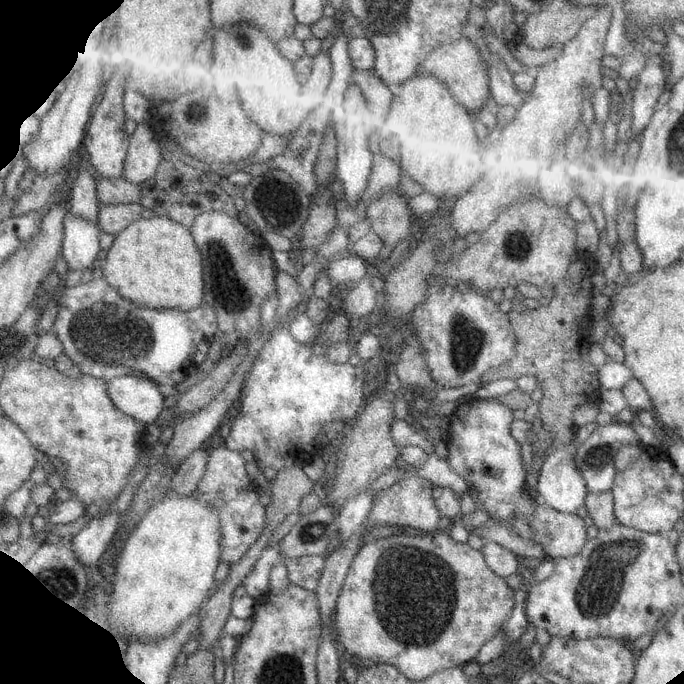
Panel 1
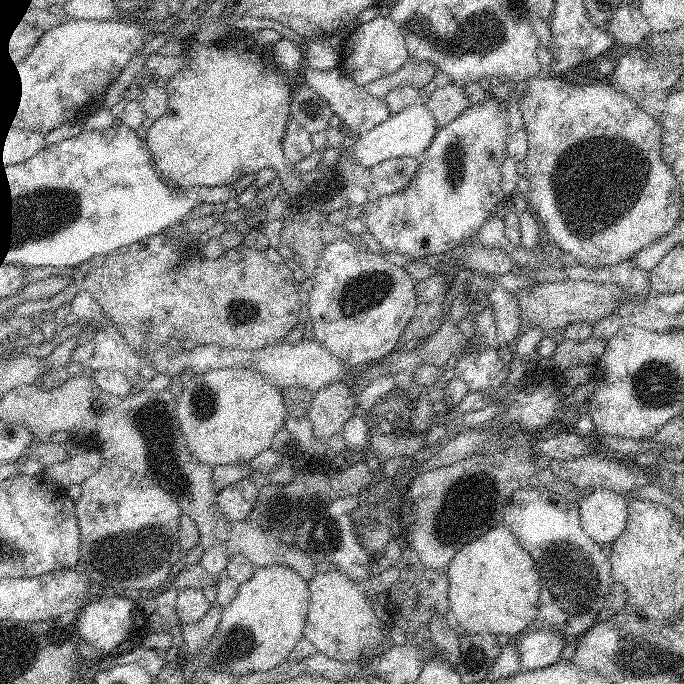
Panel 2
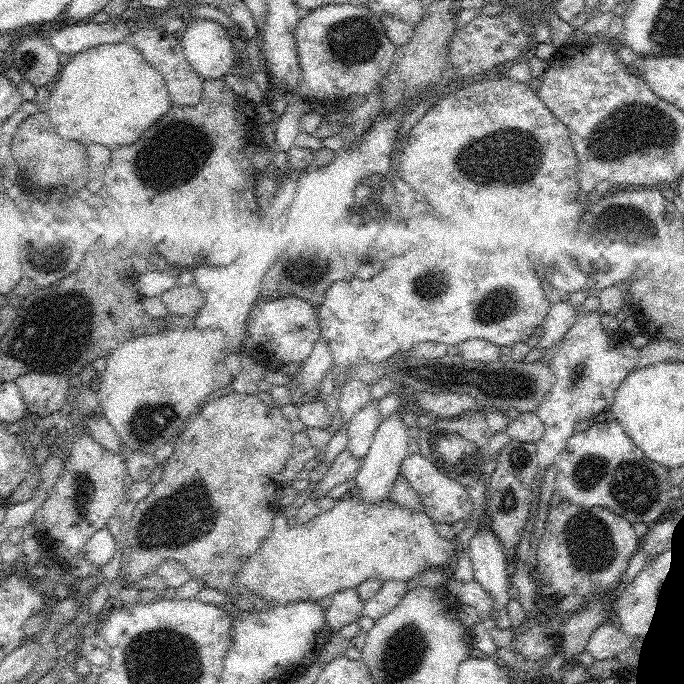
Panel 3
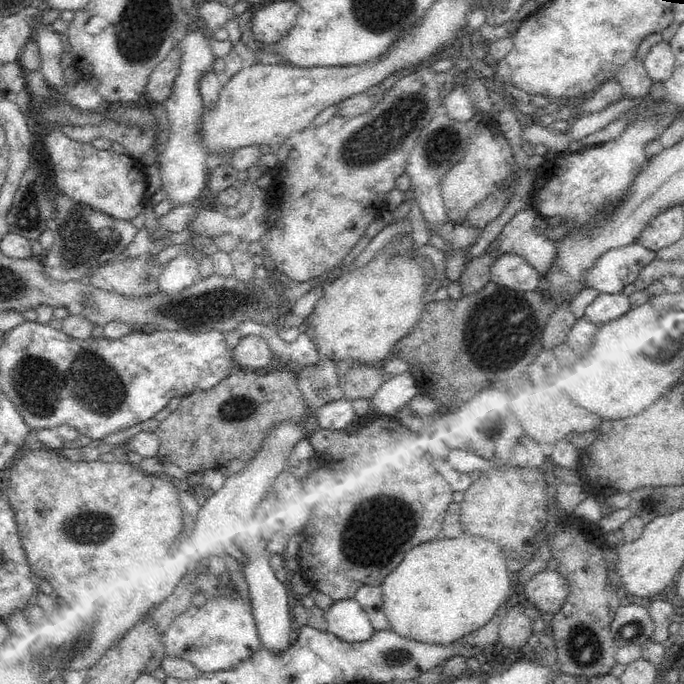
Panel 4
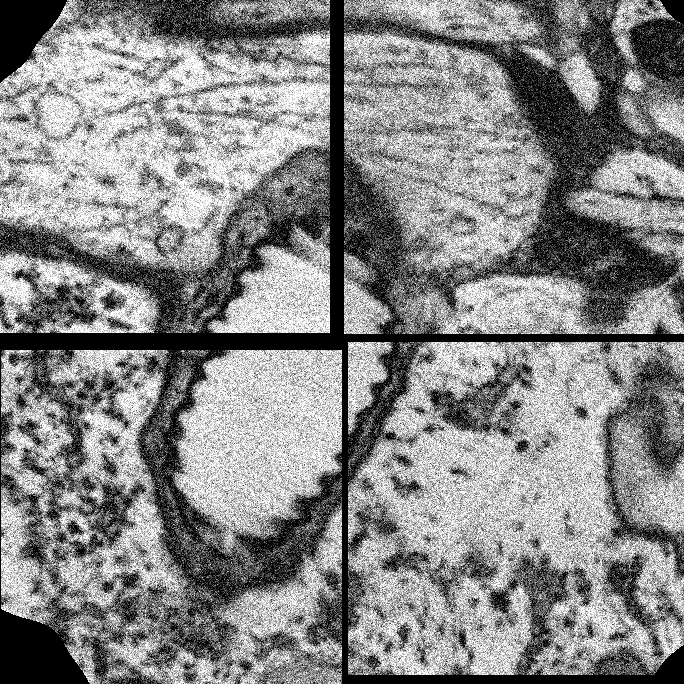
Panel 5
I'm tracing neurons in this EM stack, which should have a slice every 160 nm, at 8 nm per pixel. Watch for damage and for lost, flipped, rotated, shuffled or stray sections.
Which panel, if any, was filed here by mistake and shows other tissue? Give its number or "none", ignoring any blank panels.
5

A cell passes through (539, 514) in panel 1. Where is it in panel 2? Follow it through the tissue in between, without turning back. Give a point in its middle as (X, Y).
(446, 104)

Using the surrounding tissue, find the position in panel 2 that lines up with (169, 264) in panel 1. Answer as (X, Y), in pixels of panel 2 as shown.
(478, 576)

